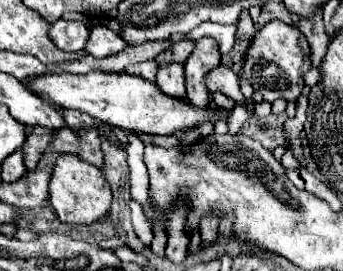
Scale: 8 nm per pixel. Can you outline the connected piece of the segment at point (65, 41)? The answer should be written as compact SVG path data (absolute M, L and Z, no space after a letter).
M58 20L50 28L52 42L66 52L80 52L88 40L88 26L80 20Z

